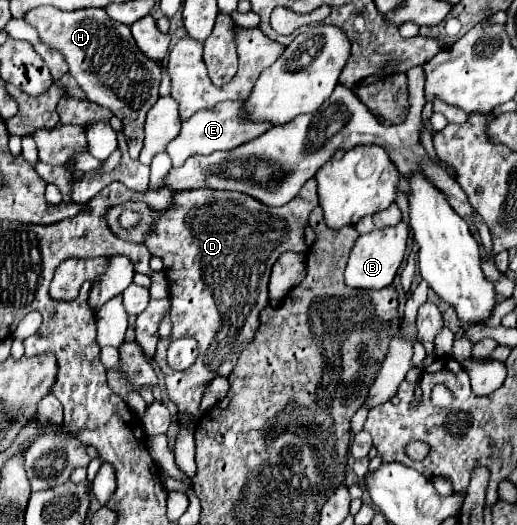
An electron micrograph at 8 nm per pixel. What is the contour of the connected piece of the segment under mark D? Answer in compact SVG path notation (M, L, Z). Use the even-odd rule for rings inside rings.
M309 179L299 195L283 207L267 207L237 191L191 189L175 193L171 207L163 213L157 213L143 201L107 209L105 221L119 239L145 243L151 255L163 259L173 319L169 339L195 337L199 343L197 363L187 371L175 371L165 363L169 339L157 343L155 363L163 371L169 399L177 405L177 411L187 411L199 419L199 401L207 381L219 375L231 375L239 353L251 343L251 337L255 337L259 315L269 303L267 285L273 263L285 251L307 251L305 225L315 207L317 181ZM125 209L133 209L141 215L141 223L131 231L125 231L117 221Z

